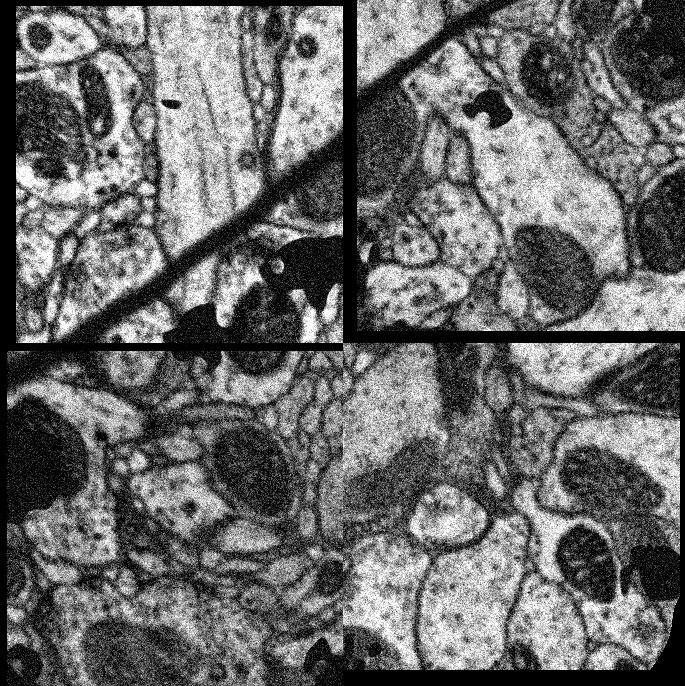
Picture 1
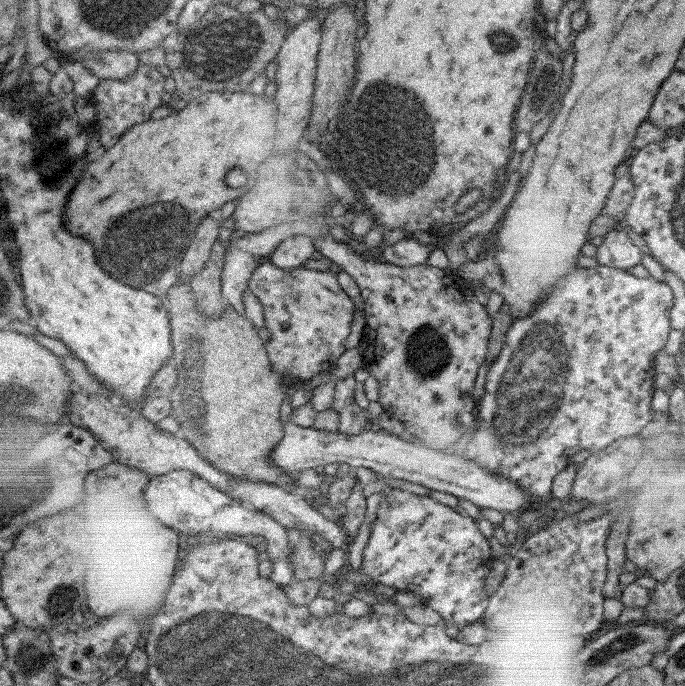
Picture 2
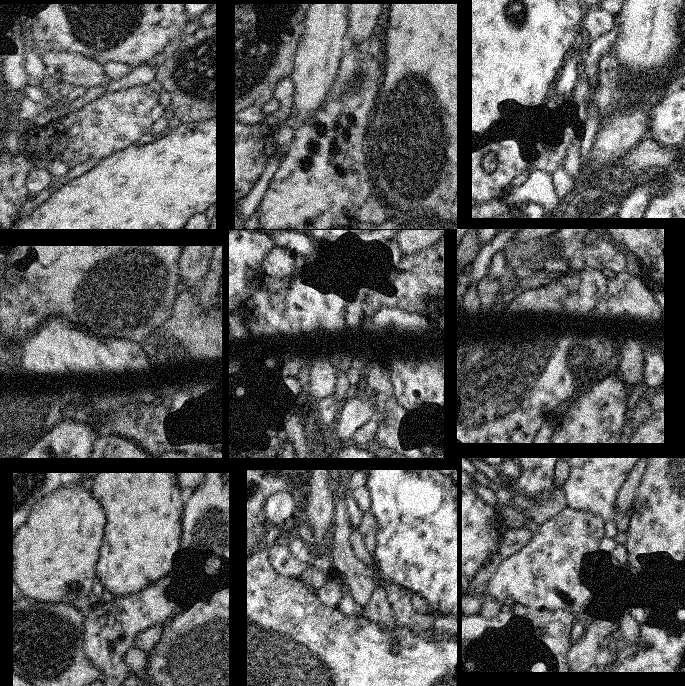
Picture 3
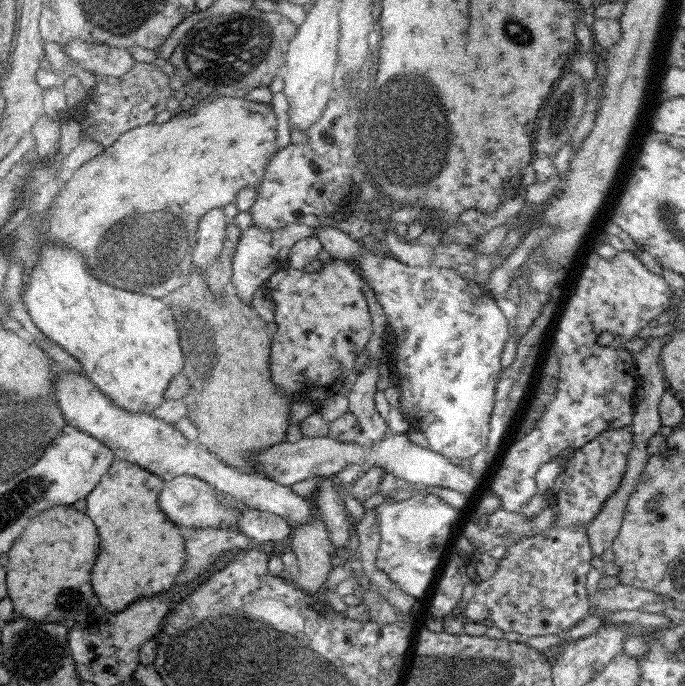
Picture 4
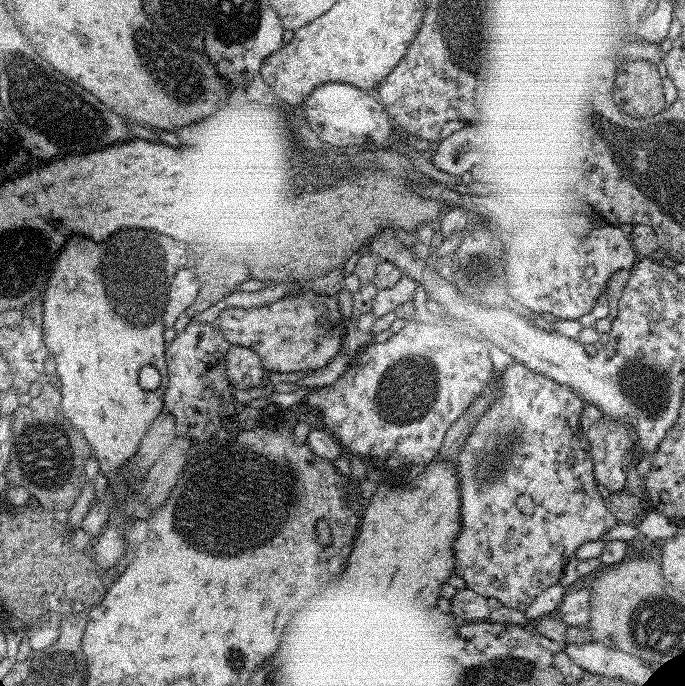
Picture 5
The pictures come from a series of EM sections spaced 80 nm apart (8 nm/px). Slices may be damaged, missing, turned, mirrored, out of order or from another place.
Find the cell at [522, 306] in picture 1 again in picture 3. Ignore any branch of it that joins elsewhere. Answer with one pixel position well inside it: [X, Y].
[194, 260]

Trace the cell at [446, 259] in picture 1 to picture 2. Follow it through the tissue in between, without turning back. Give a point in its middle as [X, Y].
[287, 188]

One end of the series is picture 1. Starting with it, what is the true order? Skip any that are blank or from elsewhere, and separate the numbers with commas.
1, 5, 2, 4, 3

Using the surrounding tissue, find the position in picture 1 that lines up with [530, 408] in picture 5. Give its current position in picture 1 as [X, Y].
[137, 365]

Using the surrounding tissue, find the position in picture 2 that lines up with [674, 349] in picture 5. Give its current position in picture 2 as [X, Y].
[572, 583]

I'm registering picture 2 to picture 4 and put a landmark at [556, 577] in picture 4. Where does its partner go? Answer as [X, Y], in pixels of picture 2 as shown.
[572, 583]

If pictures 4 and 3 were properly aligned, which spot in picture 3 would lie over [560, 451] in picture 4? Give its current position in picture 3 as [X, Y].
[555, 411]

